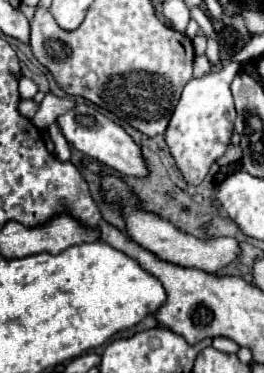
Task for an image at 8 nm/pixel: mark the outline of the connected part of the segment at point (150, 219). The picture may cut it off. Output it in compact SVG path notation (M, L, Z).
M104 177L102 179L102 189L106 191L106 199L108 201L118 201L124 205L124 217L126 217L126 229L128 235L142 245L146 251L154 253L158 259L180 265L180 267L194 267L194 269L202 269L206 273L218 273L222 267L226 267L228 263L236 261L240 255L240 243L234 237L212 237L212 239L198 239L194 235L188 235L184 231L180 231L176 225L172 225L170 221L158 217L156 213L150 211L142 211L136 207L136 199L130 195L128 187L118 179L118 177Z

